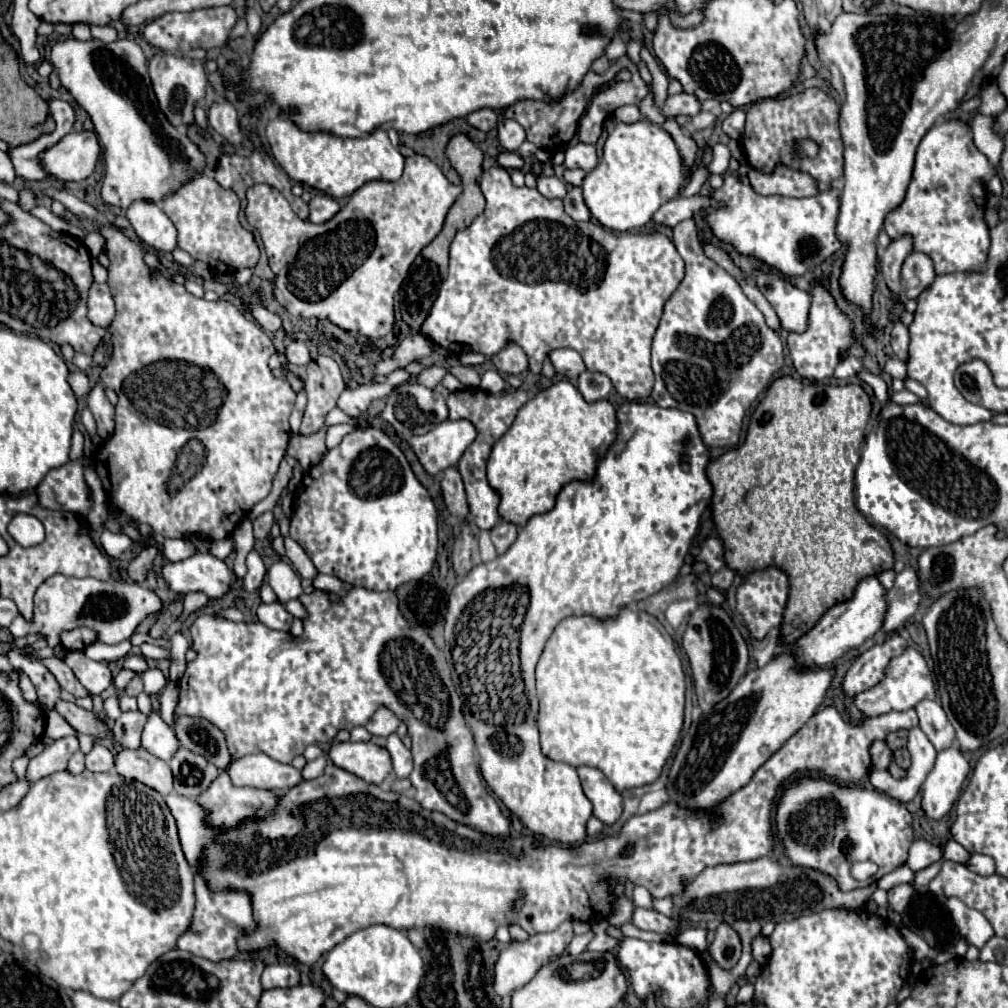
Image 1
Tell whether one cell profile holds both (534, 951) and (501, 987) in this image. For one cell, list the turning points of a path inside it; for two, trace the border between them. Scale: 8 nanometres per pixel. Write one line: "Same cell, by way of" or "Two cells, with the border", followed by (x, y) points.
Same cell, by way of (521, 970)

